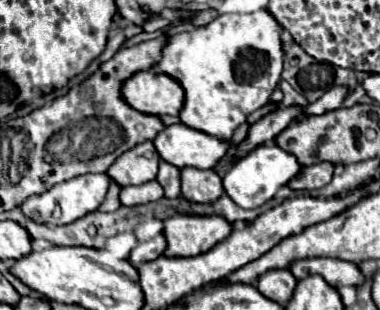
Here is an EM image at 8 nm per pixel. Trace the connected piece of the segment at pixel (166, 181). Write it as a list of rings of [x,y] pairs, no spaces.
[[[161,162],[159,164],[159,174],[157,174],[157,182],[163,186],[165,190],[165,198],[179,198],[181,196],[181,180],[179,180],[179,170],[173,168],[171,164]]]

